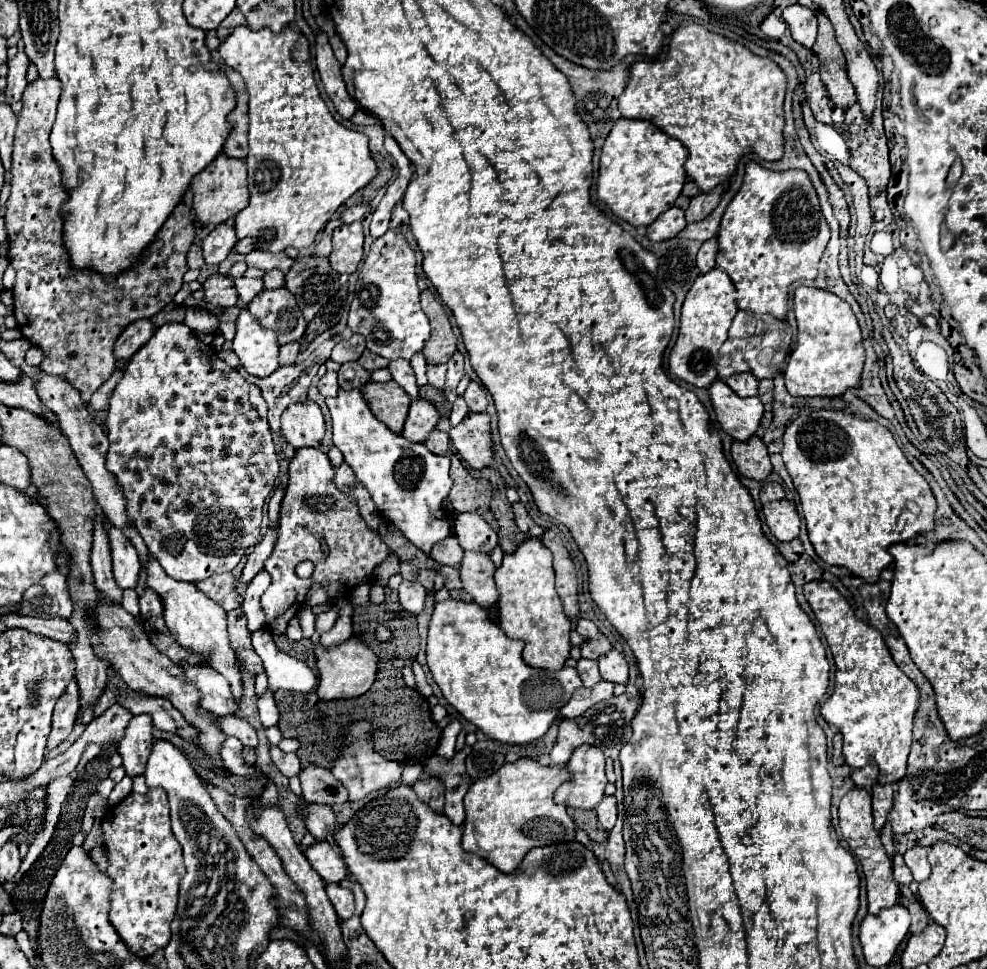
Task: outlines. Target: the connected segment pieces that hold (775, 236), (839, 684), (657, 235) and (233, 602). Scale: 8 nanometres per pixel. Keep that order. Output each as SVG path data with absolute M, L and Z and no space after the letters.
M750 161L742 187L728 203L720 221L716 265L722 267L736 285L740 309L784 319L790 283L816 277L818 261L828 239L830 229L806 171L770 171Z
M828 581L806 583L804 597L820 623L836 665L834 693L820 707L822 717L844 735L844 759L852 769L876 763L882 785L898 783L906 775L912 719L920 703L918 685L898 669L882 635L860 621L848 601Z
M670 207L652 225L648 225L646 237L650 241L666 241L676 237L684 227L686 227L684 211L680 207Z
M222 573L222 575L212 575L210 579L198 581L196 587L208 595L212 601L222 605L226 611L232 611L240 607L242 595L236 589L236 581L232 579L232 573Z

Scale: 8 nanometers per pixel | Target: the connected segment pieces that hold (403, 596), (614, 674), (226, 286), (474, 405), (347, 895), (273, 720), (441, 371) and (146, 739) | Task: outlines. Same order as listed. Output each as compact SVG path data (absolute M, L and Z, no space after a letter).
M402 581L400 589L400 603L402 607L412 613L412 615L420 615L424 611L424 601L426 601L426 589L418 583L418 581Z
M610 649L608 653L600 655L598 667L600 667L600 677L602 677L604 681L626 683L626 679L628 679L626 659L624 659L624 655L618 653L616 649Z
M214 273L204 281L204 301L216 307L232 307L236 305L236 289L234 281L226 275Z
M470 381L468 389L464 391L464 401L468 403L472 413L482 413L482 411L486 411L486 405L488 405L486 391L482 389L482 385L478 385L474 381Z
M330 883L330 885L326 885L326 893L328 893L328 899L332 901L340 921L346 921L354 915L354 895L350 889L340 887L338 883Z
M266 689L258 697L258 711L260 711L260 721L264 727L278 723L278 707L276 707L276 701L274 701L274 695L270 689Z
M430 365L428 367L428 383L442 389L446 377L446 365Z
M134 715L124 731L124 737L118 743L118 753L122 757L122 765L128 777L142 775L142 767L146 765L146 755L150 753L152 737L152 719L150 715Z

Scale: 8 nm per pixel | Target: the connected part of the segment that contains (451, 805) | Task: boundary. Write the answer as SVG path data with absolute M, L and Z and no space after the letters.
M456 751L456 755L452 759L434 755L426 765L424 771L436 779L440 779L446 787L446 803L444 803L444 815L454 823L460 825L464 821L464 805L462 799L472 783L472 779L468 777L466 767L464 767L464 759L470 753L464 751Z

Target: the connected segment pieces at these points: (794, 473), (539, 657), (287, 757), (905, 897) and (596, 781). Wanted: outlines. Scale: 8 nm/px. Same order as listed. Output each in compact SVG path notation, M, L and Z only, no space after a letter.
M820 409L820 411L810 411L806 415L798 415L794 421L790 421L790 425L784 431L784 439L782 441L784 441L784 447L782 447L780 455L784 459L784 465L786 465L786 469L790 473L790 477L792 477L792 483L794 483L798 495L800 495L800 503L802 503L802 511L804 511L804 519L806 519L808 537L810 537L810 541L812 541L818 557L822 561L826 561L828 565L846 567L850 573L866 579L868 583L876 583L878 577L880 577L880 571L892 563L892 555L888 553L888 547L890 545L904 543L904 541L908 541L914 535L920 535L920 533L926 533L926 531L932 531L934 529L936 499L932 495L932 489L930 489L928 481L908 463L908 459L902 453L902 449L896 445L892 433L886 427L882 427L880 423L870 421L870 419L858 419L858 417L854 417L852 413L846 413L846 411Z
M524 539L514 553L506 553L502 565L494 573L498 597L500 629L510 639L524 641L524 661L538 669L560 669L570 657L570 619L566 617L558 593L554 589L552 555L542 547L540 539Z
M270 747L270 757L282 775L286 775L286 777L298 777L300 775L302 767L300 767L300 759L296 753L284 753L278 747Z
M900 885L900 895L902 895L902 903L906 905L906 909L910 911L912 915L912 925L910 925L910 933L912 935L918 935L924 931L924 927L930 923L930 917L928 913L924 911L922 903L910 893L910 889L906 885Z
M580 745L574 749L566 769L572 779L558 787L554 801L570 809L594 809L602 801L608 783L602 751L592 745Z

